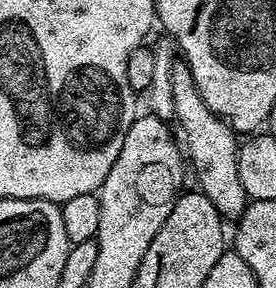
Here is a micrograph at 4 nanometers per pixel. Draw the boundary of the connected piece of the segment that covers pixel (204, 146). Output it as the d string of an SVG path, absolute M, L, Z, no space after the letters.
M182 61L173 62L170 84L173 90L174 119L175 122L180 122L180 127L184 130L182 147L186 152L191 174L192 171L196 174L195 186L206 197L210 197L210 205L218 209L221 219L235 221L250 202L246 189L242 189L242 177L238 177L237 132L233 131L228 122L215 115L206 105L206 101L202 101L194 85L194 77Z

